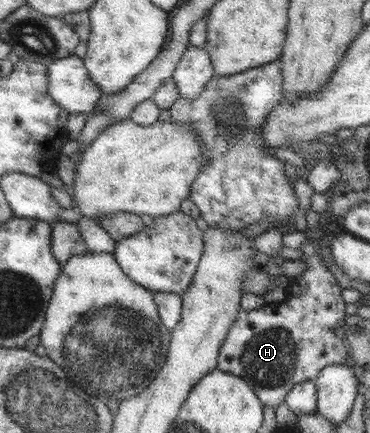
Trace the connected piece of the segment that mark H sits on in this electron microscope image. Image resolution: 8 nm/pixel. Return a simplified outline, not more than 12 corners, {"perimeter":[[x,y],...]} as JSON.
{"perimeter":[[312,233],[285,299],[237,312],[216,369],[262,405],[344,365],[342,288]]}

